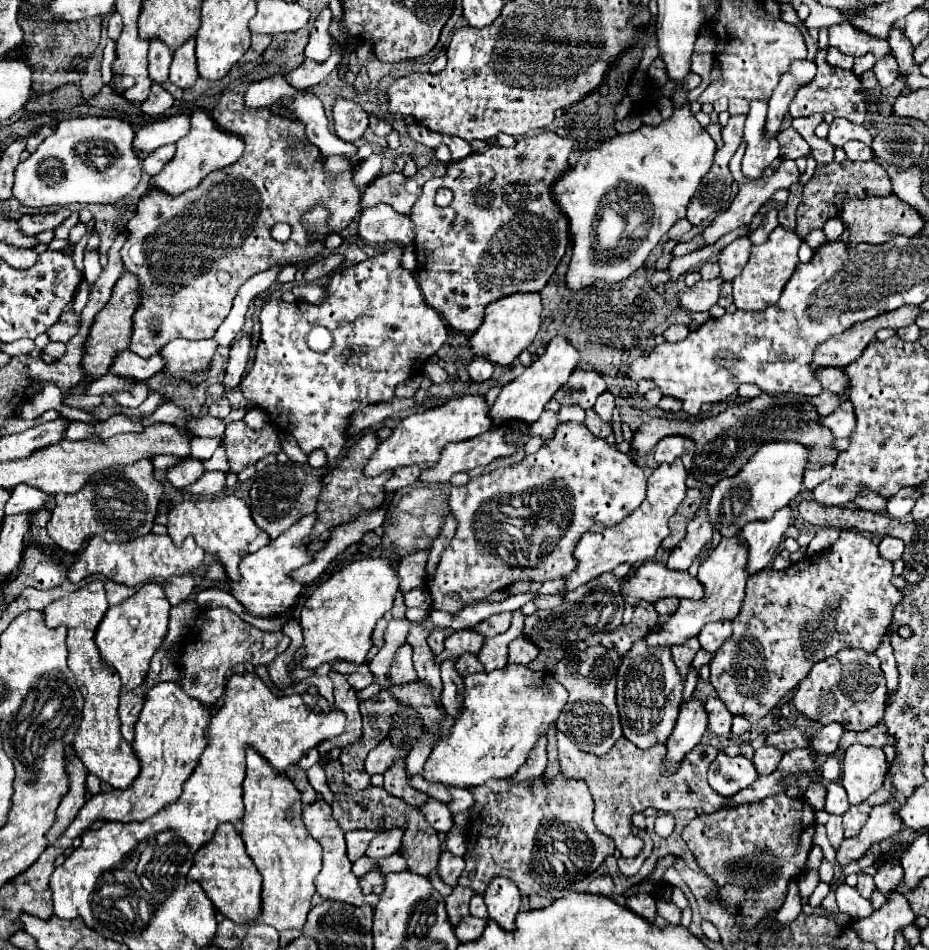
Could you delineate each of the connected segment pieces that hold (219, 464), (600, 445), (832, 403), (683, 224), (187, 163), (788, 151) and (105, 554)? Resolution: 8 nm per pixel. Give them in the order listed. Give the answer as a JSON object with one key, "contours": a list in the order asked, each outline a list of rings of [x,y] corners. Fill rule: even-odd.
{"contours":[[[[222,445],[216,449],[216,453],[214,453],[214,457],[212,457],[212,459],[202,461],[202,463],[206,465],[206,471],[224,471],[224,473],[228,473],[228,471],[230,471],[228,457],[226,457],[226,451],[224,451],[224,447],[222,447]]],[[[560,423],[556,427],[556,435],[552,439],[544,439],[542,447],[526,455],[520,463],[510,467],[498,467],[492,473],[472,477],[464,487],[452,487],[450,493],[450,509],[456,515],[458,529],[444,553],[440,555],[434,579],[426,583],[430,593],[430,603],[438,611],[458,613],[462,607],[472,601],[480,601],[488,597],[492,591],[504,589],[514,581],[550,581],[562,579],[570,569],[574,569],[574,545],[578,537],[586,531],[604,531],[610,525],[622,521],[622,517],[630,515],[646,497],[646,477],[644,471],[630,459],[628,453],[620,453],[614,445],[608,445],[604,439],[594,437],[584,423]],[[488,503],[500,503],[502,509],[514,509],[514,515],[500,515],[500,521],[492,521]],[[516,519],[520,519],[526,529],[526,547],[520,547],[516,541]],[[450,593],[458,593],[458,599],[448,597]]],[[[822,391],[818,397],[810,397],[810,403],[816,407],[816,411],[820,413],[818,417],[820,419],[824,419],[834,407],[838,407],[838,403],[844,403],[848,397],[844,395],[844,397],[834,397],[834,395],[830,395],[828,391]]],[[[680,219],[678,223],[672,225],[672,229],[668,231],[668,237],[670,237],[670,239],[680,239],[680,237],[686,235],[690,229],[692,229],[692,225],[690,225],[686,219]]],[[[202,109],[192,111],[190,131],[188,131],[188,135],[178,139],[176,147],[178,147],[176,155],[172,157],[172,161],[168,161],[170,165],[166,165],[158,175],[154,175],[150,179],[148,189],[158,189],[158,191],[164,191],[172,197],[178,197],[178,195],[182,195],[190,189],[196,189],[208,173],[236,163],[242,157],[242,151],[244,151],[242,139],[232,135],[232,133],[226,133],[226,131],[218,129],[218,125]]],[[[792,127],[780,131],[776,139],[780,143],[780,157],[782,159],[798,159],[798,157],[810,155],[810,147]]],[[[148,533],[144,537],[138,537],[134,541],[126,543],[108,543],[104,537],[90,537],[86,547],[80,551],[76,563],[68,569],[68,581],[78,583],[88,575],[104,575],[110,581],[128,585],[128,587],[140,587],[148,581],[166,581],[174,575],[184,575],[192,573],[196,567],[202,565],[204,559],[204,549],[196,545],[192,537],[188,537],[180,547],[172,543],[168,535],[154,535]]]]}

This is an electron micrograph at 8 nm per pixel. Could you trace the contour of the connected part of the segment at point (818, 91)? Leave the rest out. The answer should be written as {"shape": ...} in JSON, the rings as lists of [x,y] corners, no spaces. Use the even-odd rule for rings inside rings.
{"shape":[[[826,49],[816,53],[816,65],[818,73],[812,83],[798,89],[798,93],[792,99],[792,117],[810,117],[814,113],[832,113],[834,117],[844,117],[852,123],[864,123],[866,117],[866,103],[862,93],[860,77],[856,77],[852,71],[844,71],[838,67],[832,67],[826,63]]]}

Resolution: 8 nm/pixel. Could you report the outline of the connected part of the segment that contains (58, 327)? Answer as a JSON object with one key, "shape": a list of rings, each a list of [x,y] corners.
{"shape":[[[72,303],[66,305],[66,309],[62,311],[60,319],[56,325],[52,325],[46,335],[50,337],[50,341],[60,341],[60,343],[68,343],[76,333],[78,333],[78,325],[82,323],[80,313],[76,313],[72,309]]]}

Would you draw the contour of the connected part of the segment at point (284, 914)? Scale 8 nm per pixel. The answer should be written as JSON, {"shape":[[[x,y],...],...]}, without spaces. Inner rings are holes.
{"shape":[[[254,749],[246,753],[248,769],[244,779],[244,829],[242,839],[248,857],[260,871],[262,883],[262,915],[250,925],[266,923],[276,931],[302,929],[310,911],[310,899],[316,893],[314,879],[322,867],[322,849],[308,833],[302,821],[302,801],[294,783],[284,775],[274,775],[268,761]]]}

